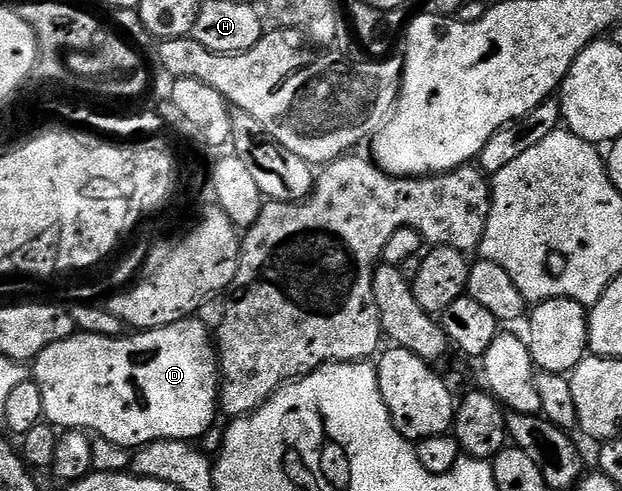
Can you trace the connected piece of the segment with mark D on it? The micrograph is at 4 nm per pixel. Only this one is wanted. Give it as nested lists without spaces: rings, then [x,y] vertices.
[[[198,318],[179,320],[170,326],[140,330],[135,334],[119,336],[99,336],[89,332],[77,331],[75,335],[64,341],[54,342],[46,346],[34,359],[34,379],[38,390],[42,390],[42,410],[47,423],[57,424],[60,430],[83,430],[95,434],[101,440],[109,440],[119,448],[135,450],[144,444],[159,440],[186,440],[196,442],[200,436],[206,434],[209,427],[217,423],[218,401],[220,398],[220,365],[218,363],[218,348],[214,343],[214,336],[210,329]]]

